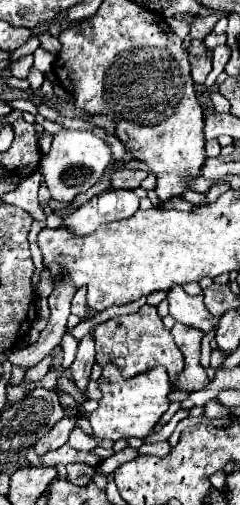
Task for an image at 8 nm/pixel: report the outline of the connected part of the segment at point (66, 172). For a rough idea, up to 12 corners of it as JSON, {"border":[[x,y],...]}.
{"border":[[62,130],[42,162],[50,196],[72,202],[112,162],[108,144]]}

